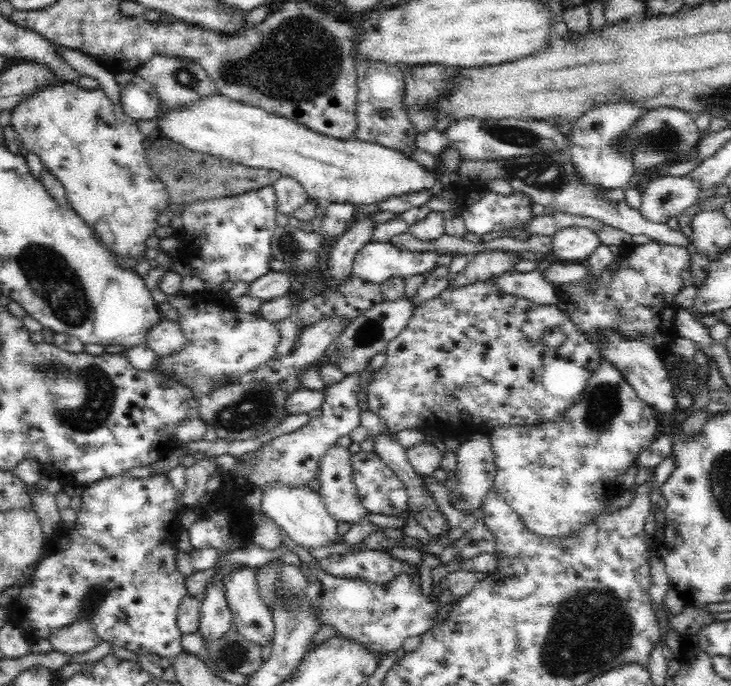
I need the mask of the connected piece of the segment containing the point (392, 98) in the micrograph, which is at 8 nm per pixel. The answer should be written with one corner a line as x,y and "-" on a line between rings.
364,61
356,62
356,74
359,90
356,102
358,130
354,132
356,140
386,146
411,157
417,148
417,132
404,108
406,74
396,64

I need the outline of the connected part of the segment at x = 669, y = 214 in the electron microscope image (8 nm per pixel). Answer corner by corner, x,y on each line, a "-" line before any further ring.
672,175
645,180
641,194
638,211
644,218
656,224
667,224
668,220
674,216
678,217
687,208
690,208
700,196
698,187
690,181
690,178
687,176
673,177

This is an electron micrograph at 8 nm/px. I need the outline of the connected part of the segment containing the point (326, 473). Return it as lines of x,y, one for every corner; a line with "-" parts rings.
330,448
321,463
318,475
321,487
318,493
336,521
351,525
371,524
370,514
361,504
352,474
353,454
349,452
349,448

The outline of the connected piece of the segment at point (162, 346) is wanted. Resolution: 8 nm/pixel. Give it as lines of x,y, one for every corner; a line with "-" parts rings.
162,318
156,323
143,338
143,345
151,348
156,356
177,351
184,344
182,331
177,327
177,322

